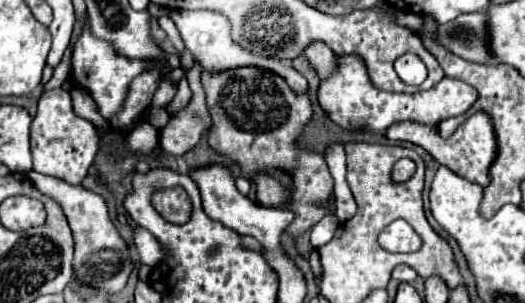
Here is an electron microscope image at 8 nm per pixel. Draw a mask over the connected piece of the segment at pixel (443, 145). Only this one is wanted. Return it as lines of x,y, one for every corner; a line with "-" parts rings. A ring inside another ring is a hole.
475,113
471,115
449,139
441,139
437,135
437,127
425,127
419,123
397,123
387,131
387,137
391,141
409,141
415,143
419,147
423,147
435,161
439,161
441,165
449,167
453,173
485,187
489,183
489,175
487,169
491,165
491,159
495,159
495,133
493,133
493,125
489,115
485,113

